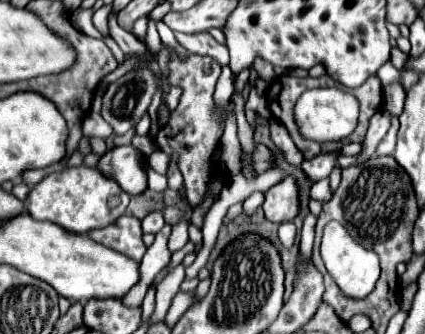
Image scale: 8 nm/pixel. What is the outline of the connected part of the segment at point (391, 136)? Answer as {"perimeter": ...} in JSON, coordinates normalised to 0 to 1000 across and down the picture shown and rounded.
{"perimeter":[[[922,350],[922,380],[918,380],[913,404],[899,416],[899,428],[894,428],[889,446],[885,446],[885,464],[889,464],[889,470],[904,470],[904,464],[922,464],[922,458],[927,458],[927,434],[932,434],[932,392],[936,392],[936,362]]]}

